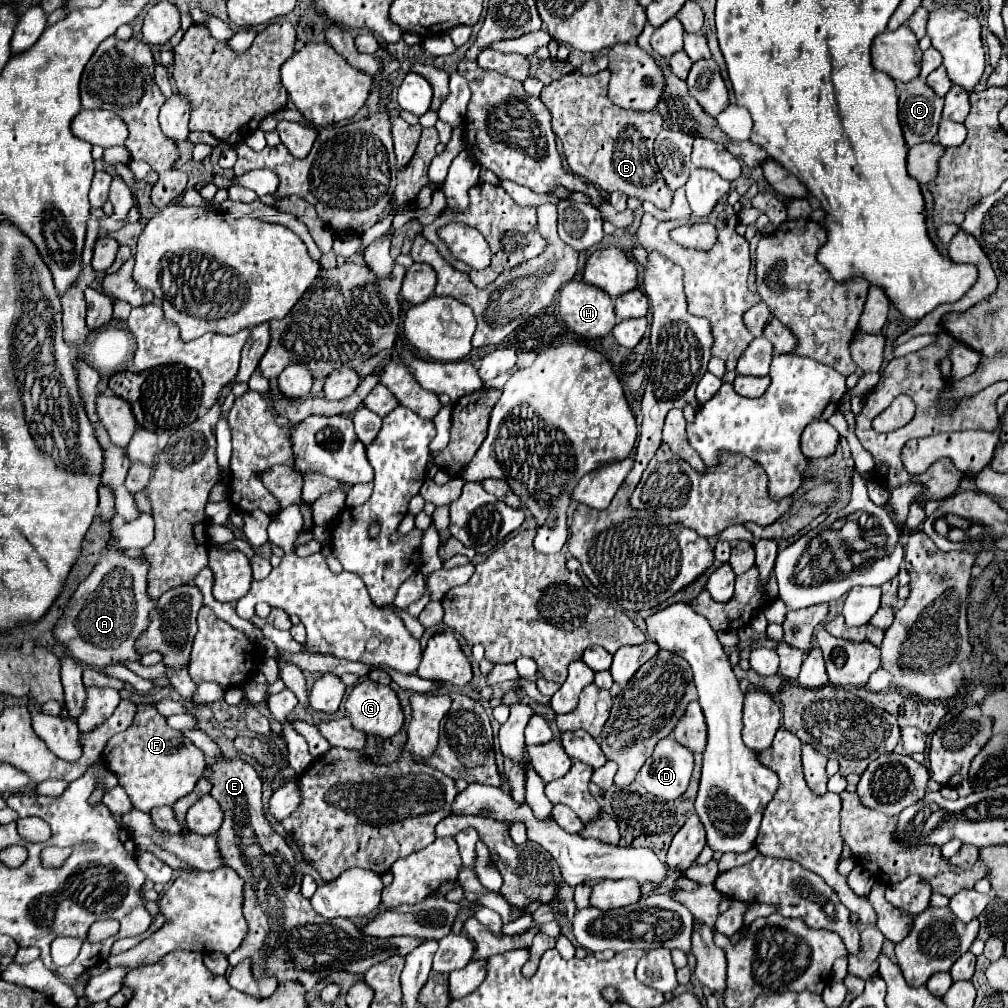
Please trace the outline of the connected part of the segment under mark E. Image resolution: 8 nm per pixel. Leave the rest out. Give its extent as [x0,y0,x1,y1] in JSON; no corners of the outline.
[209,755,423,991]

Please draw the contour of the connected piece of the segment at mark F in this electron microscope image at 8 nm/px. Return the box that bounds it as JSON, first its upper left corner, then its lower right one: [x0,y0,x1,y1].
[103,703,205,813]

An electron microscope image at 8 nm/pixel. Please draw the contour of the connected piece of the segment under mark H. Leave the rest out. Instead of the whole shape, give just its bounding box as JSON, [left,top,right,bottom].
[559,281,617,339]

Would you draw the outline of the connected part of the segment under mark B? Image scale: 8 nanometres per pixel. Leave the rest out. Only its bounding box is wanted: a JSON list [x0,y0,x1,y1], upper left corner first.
[541,69,673,209]

